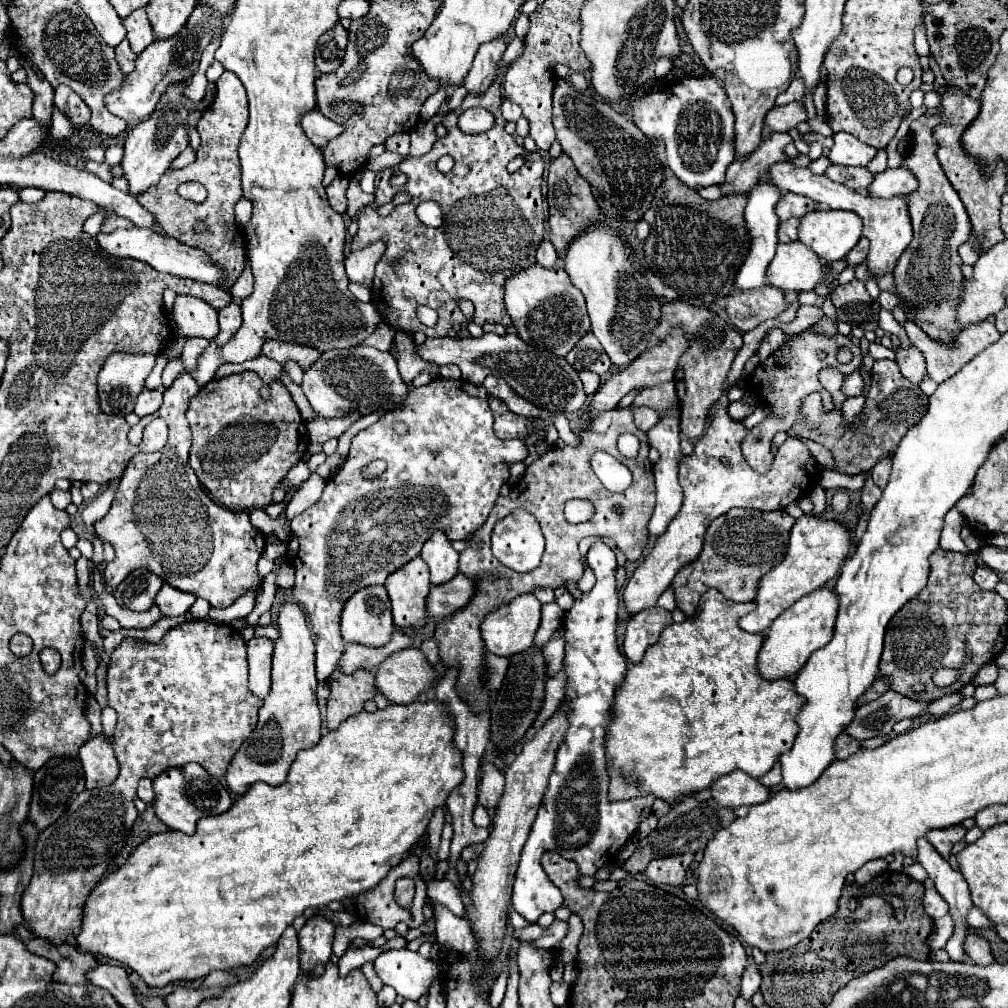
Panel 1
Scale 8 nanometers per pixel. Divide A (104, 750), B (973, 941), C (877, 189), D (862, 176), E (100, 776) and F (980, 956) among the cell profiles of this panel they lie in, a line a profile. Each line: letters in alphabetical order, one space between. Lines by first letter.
A E
B F
C
D

